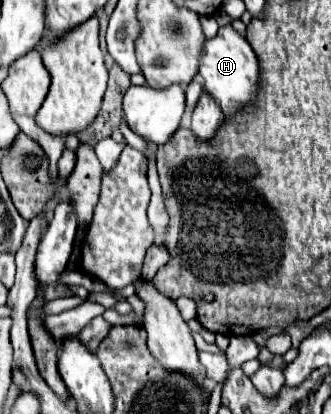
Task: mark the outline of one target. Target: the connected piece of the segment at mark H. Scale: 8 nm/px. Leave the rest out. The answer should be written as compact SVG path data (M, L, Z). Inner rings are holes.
M222 26L214 38L204 42L198 74L204 78L204 90L218 100L226 116L234 116L236 110L246 102L252 102L258 92L258 58L248 40L240 36L232 26Z

